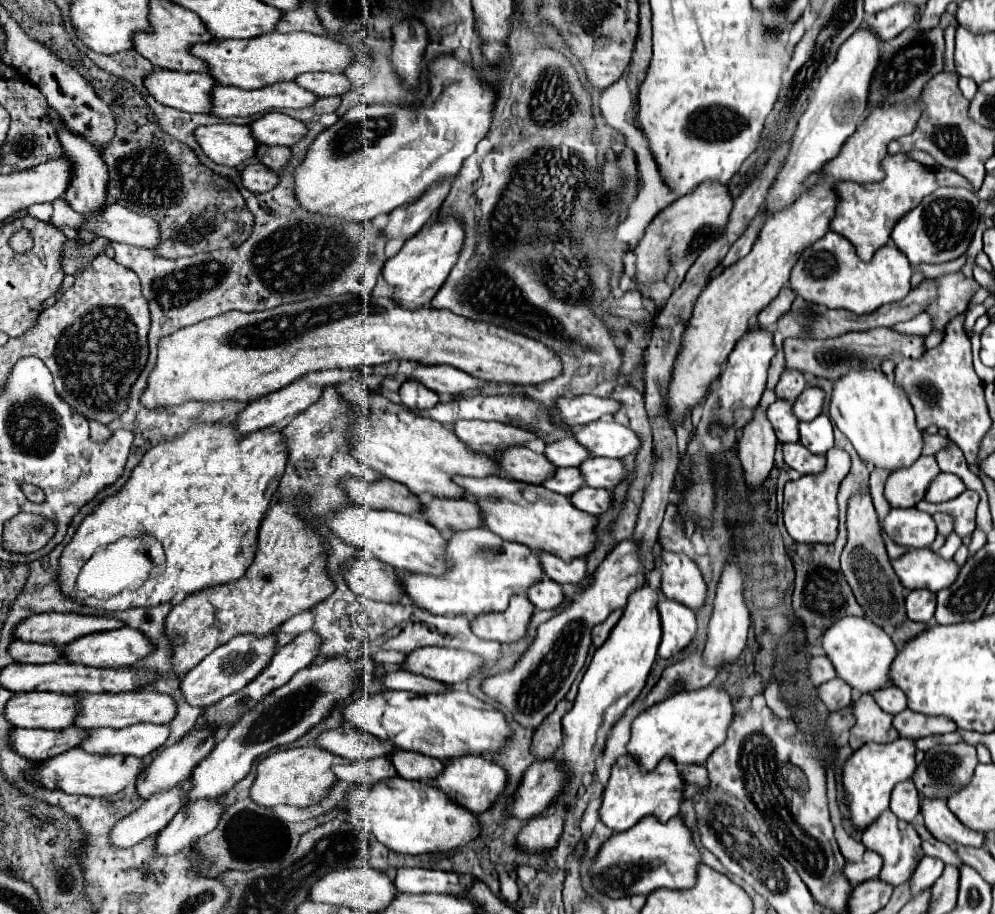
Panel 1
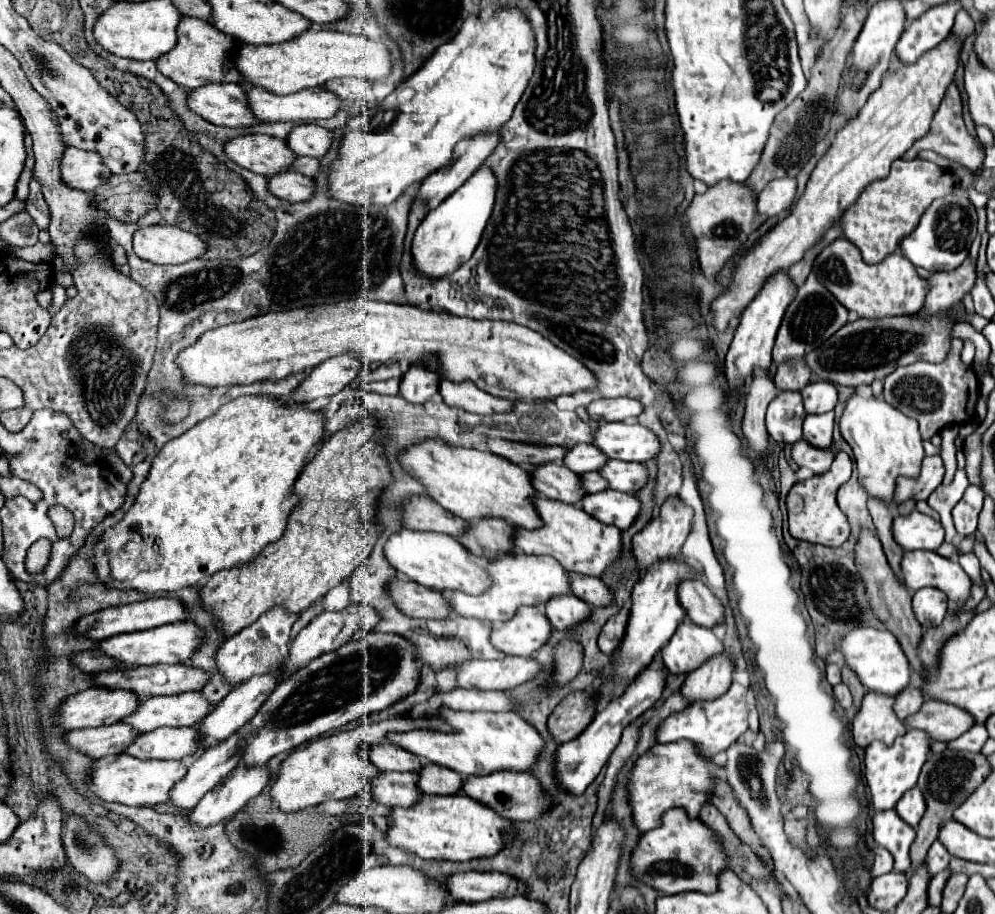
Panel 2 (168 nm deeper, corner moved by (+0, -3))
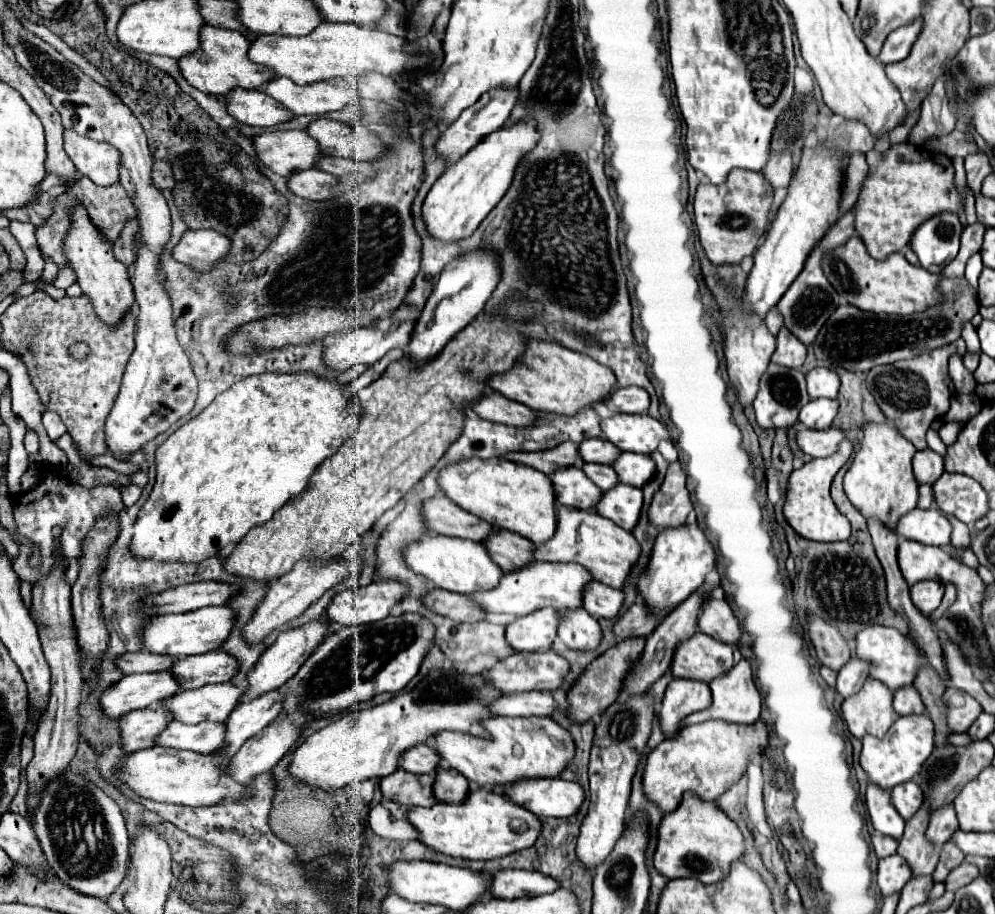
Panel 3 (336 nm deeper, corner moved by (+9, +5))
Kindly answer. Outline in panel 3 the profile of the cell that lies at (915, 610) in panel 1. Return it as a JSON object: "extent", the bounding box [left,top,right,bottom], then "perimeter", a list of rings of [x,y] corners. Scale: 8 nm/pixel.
{"extent":[912,581,944,615],"perimeter":[[[918,581],[912,589],[912,601],[914,605],[924,613],[930,615],[942,601],[944,595],[944,583],[940,581]]]}

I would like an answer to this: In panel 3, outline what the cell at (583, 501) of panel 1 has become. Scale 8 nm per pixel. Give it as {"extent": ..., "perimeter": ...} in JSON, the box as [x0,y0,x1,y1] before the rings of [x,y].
{"extent":[596,483,642,531],"perimeter":[[[618,483],[614,489],[606,491],[596,507],[596,513],[614,521],[626,531],[634,531],[642,513],[642,489]]]}

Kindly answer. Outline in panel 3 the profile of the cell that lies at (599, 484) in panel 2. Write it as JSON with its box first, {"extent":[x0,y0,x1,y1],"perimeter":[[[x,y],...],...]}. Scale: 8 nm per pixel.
{"extent":[584,463,618,491],"perimeter":[[[584,463],[584,473],[602,489],[602,491],[610,491],[612,487],[616,487],[618,479],[616,479],[616,471],[612,471],[610,465],[596,465],[596,463]]]}

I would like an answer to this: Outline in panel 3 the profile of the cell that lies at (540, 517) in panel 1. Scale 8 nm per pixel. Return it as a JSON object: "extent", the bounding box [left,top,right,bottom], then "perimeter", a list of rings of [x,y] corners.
{"extent":[536,505,642,589],"perimeter":[[[556,505],[556,517],[558,517],[558,529],[556,535],[548,541],[536,547],[536,561],[574,561],[584,565],[596,581],[610,585],[614,589],[622,589],[632,567],[636,565],[642,549],[636,541],[636,537],[616,523],[596,515],[594,511],[580,511],[580,509],[568,509],[564,505]]]}

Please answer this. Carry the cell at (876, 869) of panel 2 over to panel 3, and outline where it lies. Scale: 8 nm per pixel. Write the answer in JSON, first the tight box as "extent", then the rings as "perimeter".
{"extent":[872,833,898,859],"perimeter":[[[876,833],[876,835],[872,835],[872,847],[874,847],[878,859],[882,859],[882,857],[888,857],[888,855],[894,855],[896,853],[898,841],[896,839],[888,839],[886,835]]]}

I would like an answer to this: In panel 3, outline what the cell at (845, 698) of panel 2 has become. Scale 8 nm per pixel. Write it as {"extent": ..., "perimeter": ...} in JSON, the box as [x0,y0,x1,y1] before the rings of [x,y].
{"extent":[836,655,868,699],"perimeter":[[[854,655],[854,657],[838,671],[836,691],[846,699],[846,697],[858,693],[866,679],[868,679],[868,661]]]}

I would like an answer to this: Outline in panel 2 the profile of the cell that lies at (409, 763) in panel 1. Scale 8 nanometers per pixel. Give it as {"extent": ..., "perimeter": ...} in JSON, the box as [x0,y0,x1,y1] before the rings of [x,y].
{"extent":[417,763,463,795],"perimeter":[[[427,763],[419,771],[419,783],[417,787],[423,793],[433,793],[433,795],[453,795],[461,789],[463,777],[455,771],[449,771],[445,767],[437,767],[433,763]]]}

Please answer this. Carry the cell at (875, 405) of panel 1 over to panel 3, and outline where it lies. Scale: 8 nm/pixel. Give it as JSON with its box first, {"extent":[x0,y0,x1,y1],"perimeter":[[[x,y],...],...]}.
{"extent":[844,421,918,531],"perimeter":[[[892,421],[886,423],[866,423],[860,449],[856,451],[850,469],[844,475],[844,491],[850,503],[866,517],[878,519],[888,529],[896,531],[902,515],[916,509],[918,505],[918,481],[912,473],[912,457],[916,447],[904,439]]]}

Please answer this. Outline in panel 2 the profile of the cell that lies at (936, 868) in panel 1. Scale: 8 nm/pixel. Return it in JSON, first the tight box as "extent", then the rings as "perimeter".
{"extent":[925,841,951,877],"perimeter":[[[935,841],[935,843],[931,845],[931,849],[929,849],[929,853],[927,853],[927,859],[925,859],[925,865],[927,865],[929,875],[933,877],[933,875],[937,875],[939,871],[945,871],[947,865],[949,865],[949,859],[951,859],[949,851],[947,851],[945,847],[941,847],[939,841]]]}

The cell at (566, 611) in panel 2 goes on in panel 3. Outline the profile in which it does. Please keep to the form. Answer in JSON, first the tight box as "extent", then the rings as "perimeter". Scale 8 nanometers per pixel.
{"extent":[558,609,602,651],"perimeter":[[[584,609],[564,611],[560,617],[558,637],[572,651],[594,651],[602,641],[600,625]]]}

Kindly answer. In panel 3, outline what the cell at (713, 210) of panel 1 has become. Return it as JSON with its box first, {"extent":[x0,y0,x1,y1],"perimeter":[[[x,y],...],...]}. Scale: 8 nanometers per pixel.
{"extent":[694,169,774,265],"perimeter":[[[734,169],[722,185],[698,185],[694,199],[694,221],[708,259],[716,265],[722,265],[740,263],[744,257],[752,255],[758,247],[760,237],[766,231],[772,199],[774,191],[770,183],[764,179],[764,175],[746,169]]]}

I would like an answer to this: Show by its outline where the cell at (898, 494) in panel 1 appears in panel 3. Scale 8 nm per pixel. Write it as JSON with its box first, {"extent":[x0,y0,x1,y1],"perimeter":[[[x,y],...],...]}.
{"extent":[914,449,944,483],"perimeter":[[[922,449],[914,455],[914,475],[918,483],[934,483],[944,473],[944,459],[932,449]]]}

